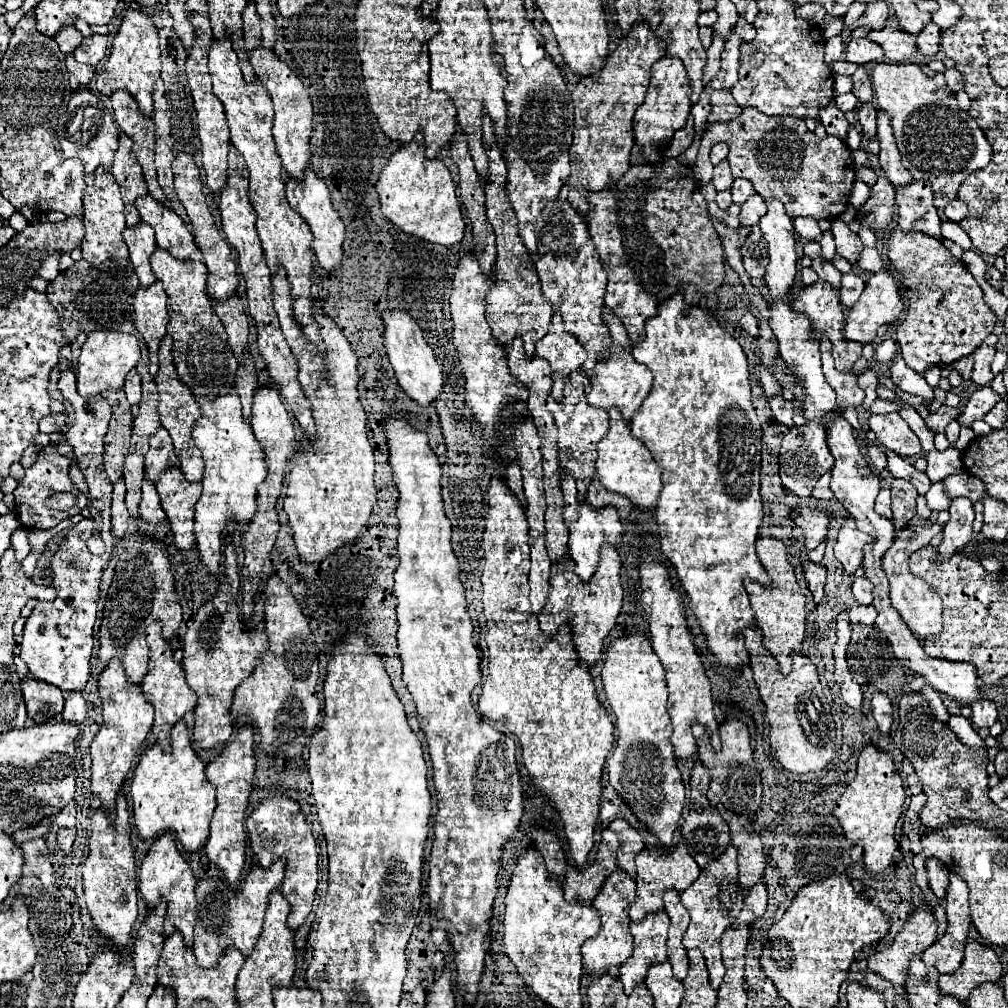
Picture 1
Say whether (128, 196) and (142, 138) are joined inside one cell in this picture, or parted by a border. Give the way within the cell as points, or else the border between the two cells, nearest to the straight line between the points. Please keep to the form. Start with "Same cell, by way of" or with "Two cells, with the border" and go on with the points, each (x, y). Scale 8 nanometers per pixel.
Two cells, with the border (120, 133), (125, 133), (133, 141), (132, 149), (135, 153), (137, 162), (139, 162), (139, 164), (141, 165), (148, 186), (148, 193)

